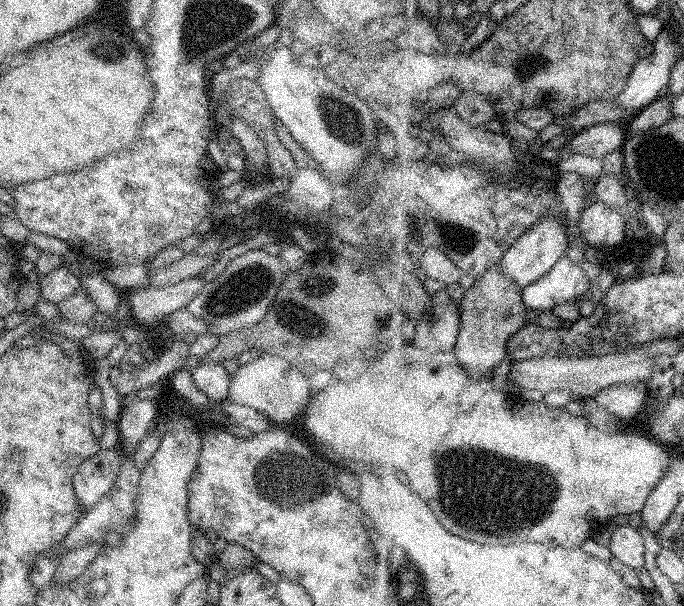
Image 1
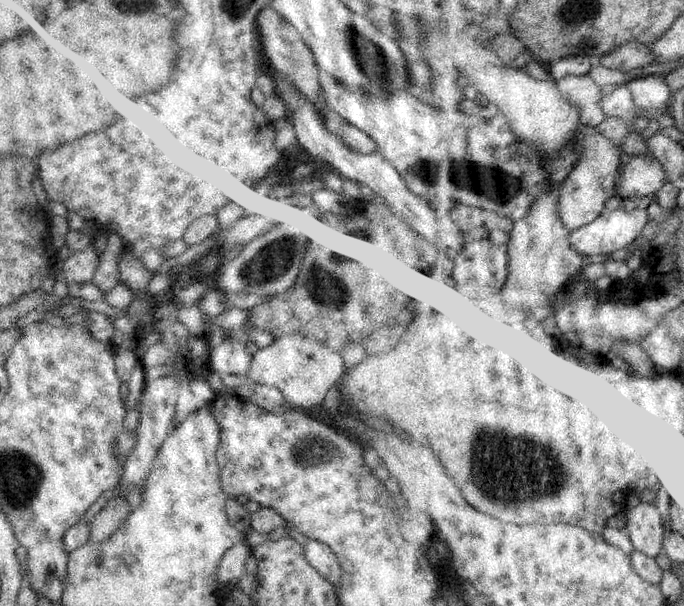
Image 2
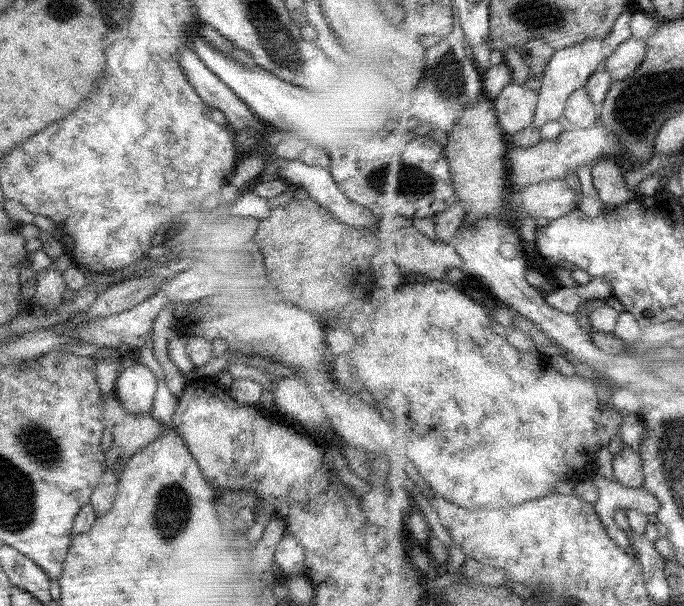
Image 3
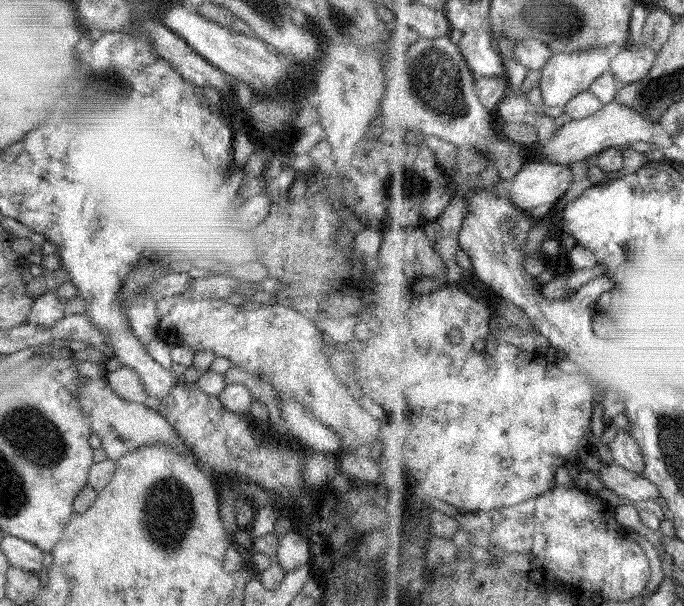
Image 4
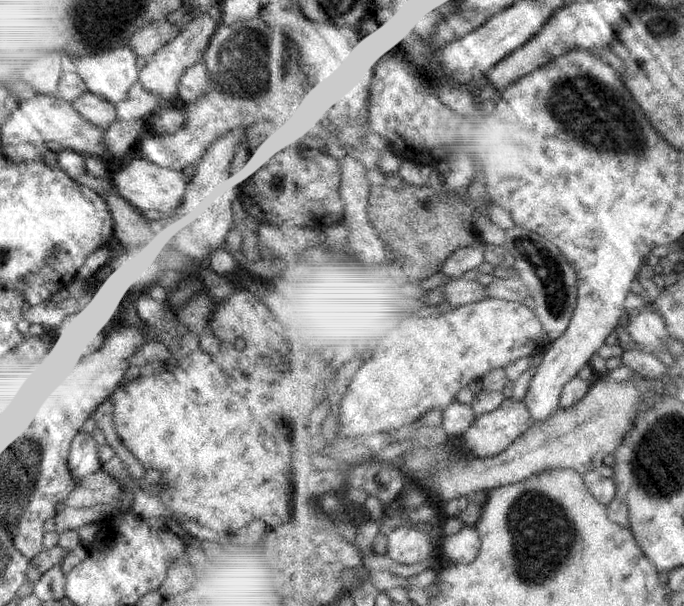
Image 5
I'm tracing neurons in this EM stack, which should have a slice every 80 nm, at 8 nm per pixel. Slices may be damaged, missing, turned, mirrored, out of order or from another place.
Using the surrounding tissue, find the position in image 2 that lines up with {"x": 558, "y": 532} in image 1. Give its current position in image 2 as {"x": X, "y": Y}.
{"x": 580, "y": 514}

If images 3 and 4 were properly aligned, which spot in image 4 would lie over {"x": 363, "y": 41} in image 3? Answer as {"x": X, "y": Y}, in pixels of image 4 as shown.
{"x": 353, "y": 29}

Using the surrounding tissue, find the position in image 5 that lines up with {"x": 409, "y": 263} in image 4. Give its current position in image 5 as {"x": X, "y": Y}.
{"x": 275, "y": 264}

